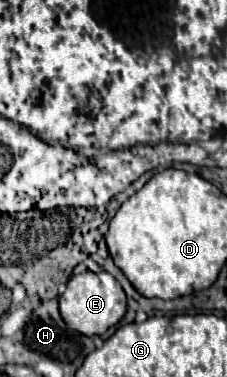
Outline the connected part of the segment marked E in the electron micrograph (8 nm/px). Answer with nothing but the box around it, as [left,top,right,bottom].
[59,270,127,336]

